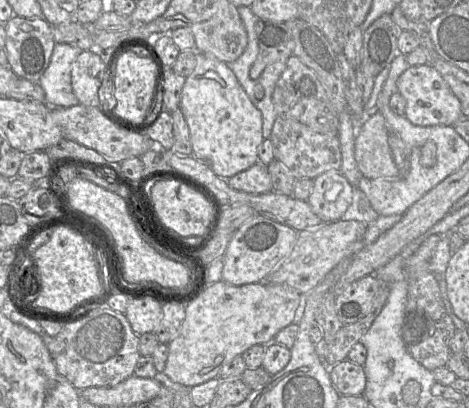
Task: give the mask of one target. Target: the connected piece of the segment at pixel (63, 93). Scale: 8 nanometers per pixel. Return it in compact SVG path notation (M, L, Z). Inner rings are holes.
M55 43L49 65L38 81L48 106L69 108L79 104L71 86L71 70L82 51L67 43Z

